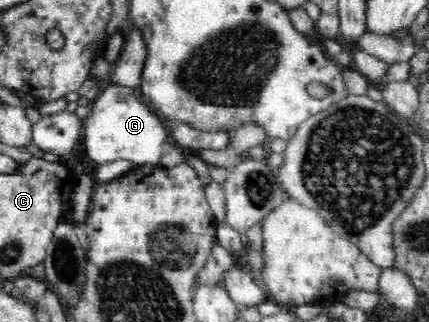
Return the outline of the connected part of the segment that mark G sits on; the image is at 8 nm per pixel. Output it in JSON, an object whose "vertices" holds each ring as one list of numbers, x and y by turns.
{"vertices":[[104,81,101,92,94,99,90,114,83,120,83,125,82,142,85,152,98,166,114,160,130,160,133,164,142,166,162,163,163,148,167,141,167,123,140,101,137,89]]}

